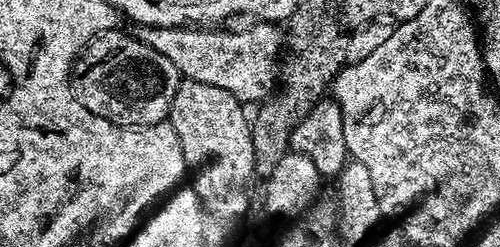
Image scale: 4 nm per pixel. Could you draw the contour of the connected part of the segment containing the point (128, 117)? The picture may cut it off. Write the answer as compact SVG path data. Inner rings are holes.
M120 29L104 34L104 59L92 59L92 67L88 67L80 79L73 75L70 79L72 92L78 102L86 105L90 113L120 127L145 127L165 122L181 81L179 69L166 61L162 53L141 39L136 38L132 43L128 43L128 35L120 39ZM120 63L124 63L124 67L120 67ZM116 83L124 83L124 87L116 87ZM160 83L168 83L168 87L160 91Z

